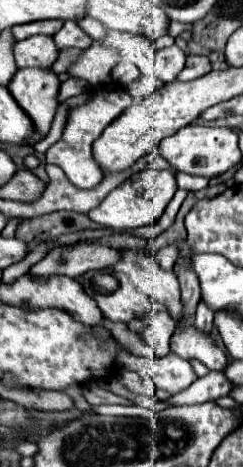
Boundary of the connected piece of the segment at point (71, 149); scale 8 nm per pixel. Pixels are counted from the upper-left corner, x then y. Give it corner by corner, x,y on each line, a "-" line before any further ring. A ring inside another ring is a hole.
97,89
99,93
93,93
93,97
89,101
85,101
79,107
69,109
67,113
67,125
63,129
61,139
49,147
47,155
47,163
59,165
65,175
69,177
69,181
79,187
79,189
93,189
95,185
101,183
103,179
103,171
97,165
95,157
93,157
93,141
103,133
103,129
115,121
115,117
119,117
131,103
133,97
129,93
125,93
125,89

